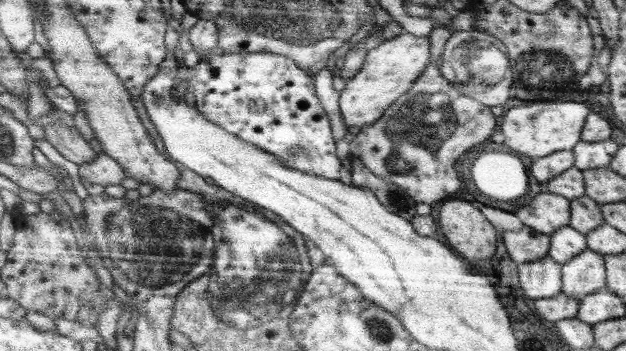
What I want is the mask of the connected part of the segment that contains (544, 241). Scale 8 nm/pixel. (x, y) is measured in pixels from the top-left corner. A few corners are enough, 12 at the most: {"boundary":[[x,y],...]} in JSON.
{"boundary":[[527,225],[505,231],[517,265],[549,255],[550,236]]}

